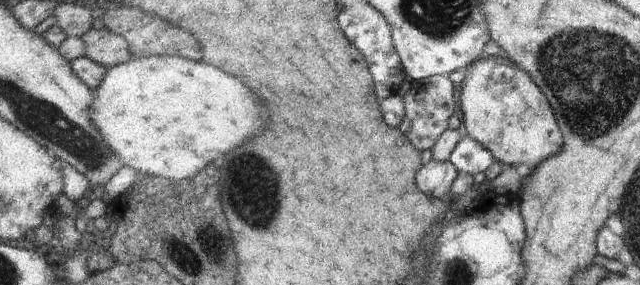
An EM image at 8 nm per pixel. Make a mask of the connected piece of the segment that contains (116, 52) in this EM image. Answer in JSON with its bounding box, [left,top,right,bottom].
[82,29,135,68]

